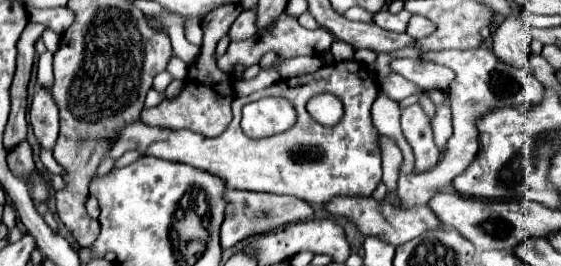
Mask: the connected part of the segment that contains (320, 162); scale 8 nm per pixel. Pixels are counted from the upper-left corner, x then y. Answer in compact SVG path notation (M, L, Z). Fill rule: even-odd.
M341 61L335 65L323 65L309 75L277 81L267 89L251 93L249 97L237 97L233 101L233 121L219 137L209 139L189 129L173 131L135 121L125 125L125 129L111 137L111 147L105 157L119 159L127 151L137 151L145 157L157 157L165 161L193 165L195 169L205 169L207 173L221 177L227 189L293 195L307 201L309 205L323 205L337 195L371 195L377 183L382 180L379 133L371 121L371 107L376 97L377 86L367 75L365 65L357 61ZM317 93L333 93L339 95L341 101L345 101L345 115L335 127L323 127L307 115L305 103ZM269 95L285 97L287 101L291 101L297 111L297 121L291 129L283 133L263 139L251 139L239 127L241 109L243 105Z

